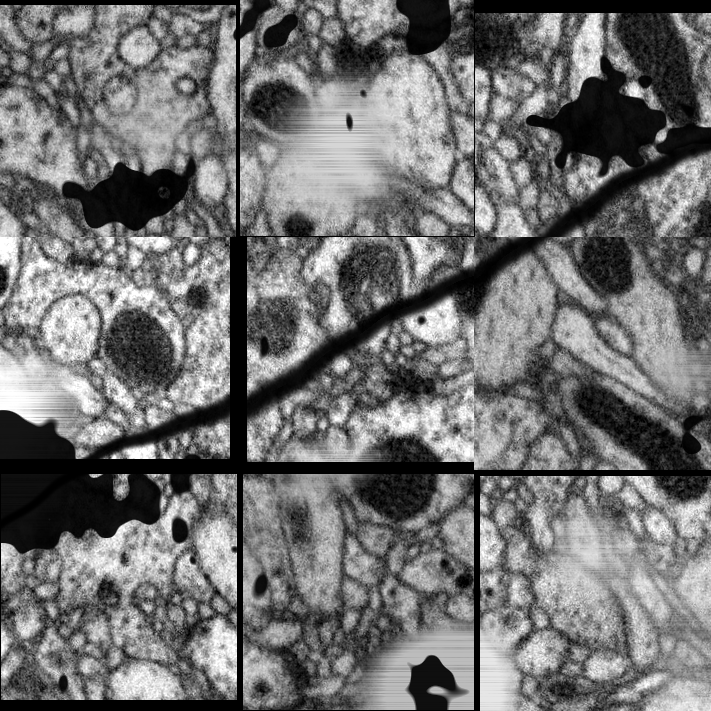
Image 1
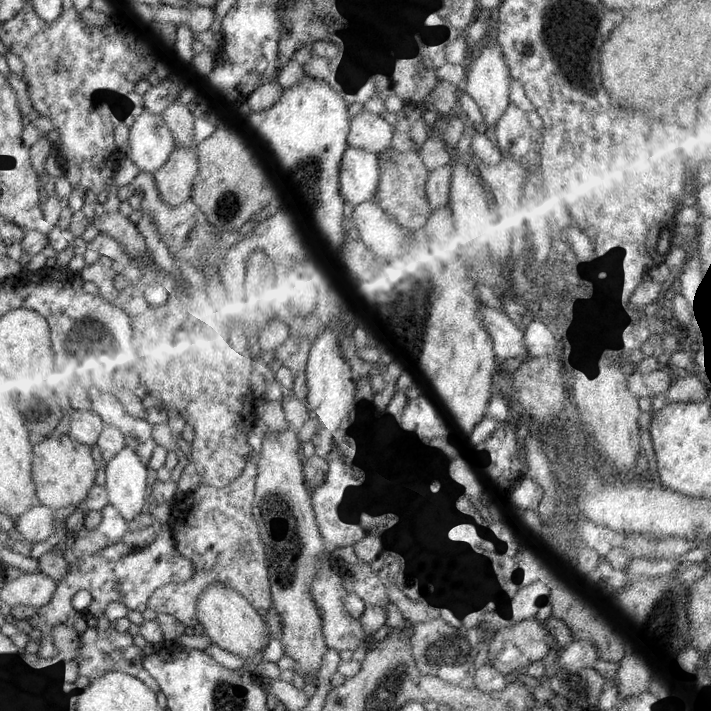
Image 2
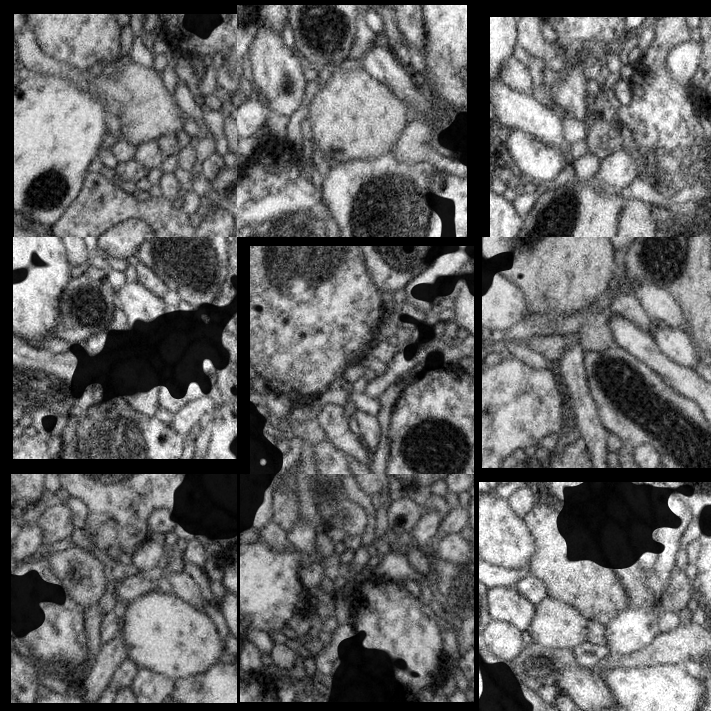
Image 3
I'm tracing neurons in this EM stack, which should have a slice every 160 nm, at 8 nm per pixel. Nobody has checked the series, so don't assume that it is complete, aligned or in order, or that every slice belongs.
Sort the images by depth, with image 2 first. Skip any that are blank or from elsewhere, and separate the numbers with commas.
2, 1, 3

